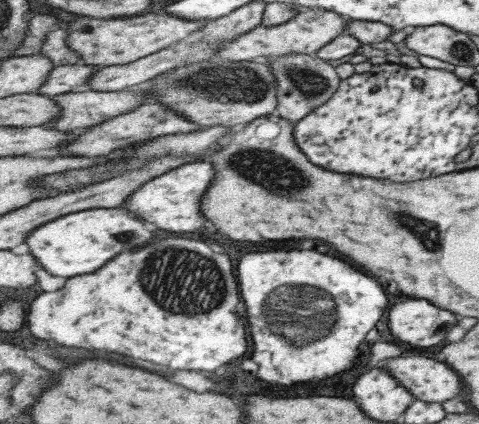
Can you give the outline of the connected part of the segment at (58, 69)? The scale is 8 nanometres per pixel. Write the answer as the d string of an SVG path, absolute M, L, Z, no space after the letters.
M83 63L55 66L50 70L48 78L35 93L53 97L65 92L78 92L88 90L90 76L99 69Z

